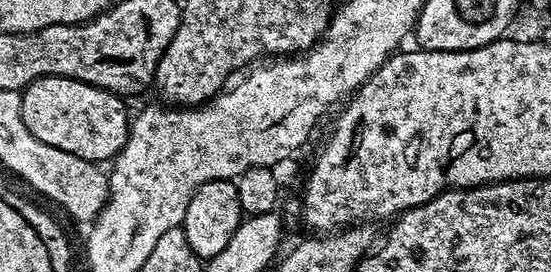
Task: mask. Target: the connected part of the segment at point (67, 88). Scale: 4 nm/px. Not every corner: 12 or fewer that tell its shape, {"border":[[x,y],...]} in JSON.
{"border":[[40,77],[21,93],[35,139],[105,163],[129,137],[124,100]]}

